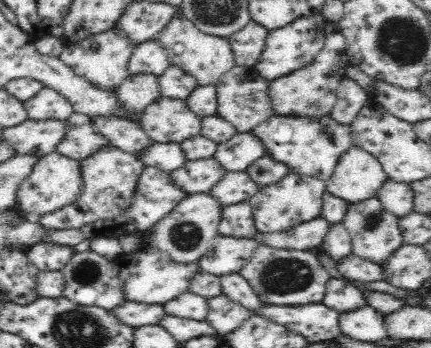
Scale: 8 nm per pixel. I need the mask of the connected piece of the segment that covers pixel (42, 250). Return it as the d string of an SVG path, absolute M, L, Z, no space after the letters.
M39 242L31 246L27 256L40 271L62 271L73 258L74 251L67 245Z

